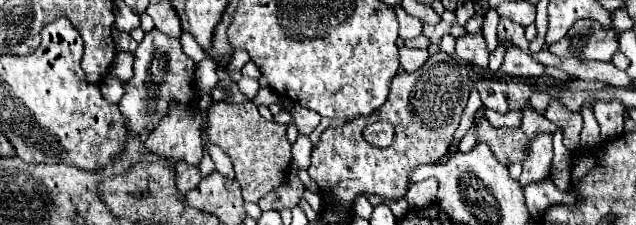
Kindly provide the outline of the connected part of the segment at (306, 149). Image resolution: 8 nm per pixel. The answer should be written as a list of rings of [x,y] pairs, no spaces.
[[[298,136],[298,140],[292,144],[292,168],[294,170],[306,170],[310,166],[310,154],[312,154],[312,144],[308,136]]]

